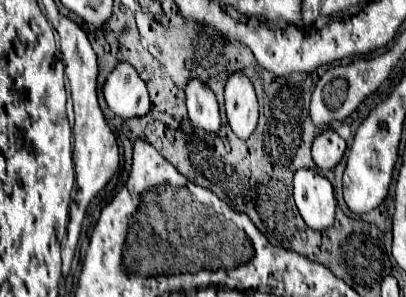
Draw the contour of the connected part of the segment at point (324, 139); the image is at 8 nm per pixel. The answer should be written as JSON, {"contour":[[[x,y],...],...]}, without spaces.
{"contour":[[[333,129],[323,131],[315,141],[313,141],[313,159],[315,165],[323,171],[333,171],[339,161],[343,159],[343,153],[347,149],[345,139],[341,139]]]}

